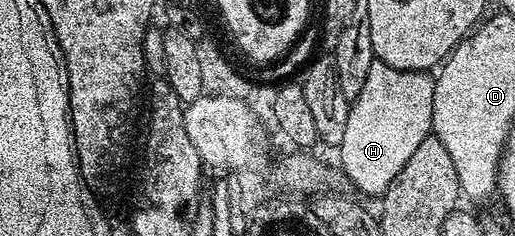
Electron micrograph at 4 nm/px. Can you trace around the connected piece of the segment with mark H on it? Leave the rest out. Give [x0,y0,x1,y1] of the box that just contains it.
[338,61,435,197]

